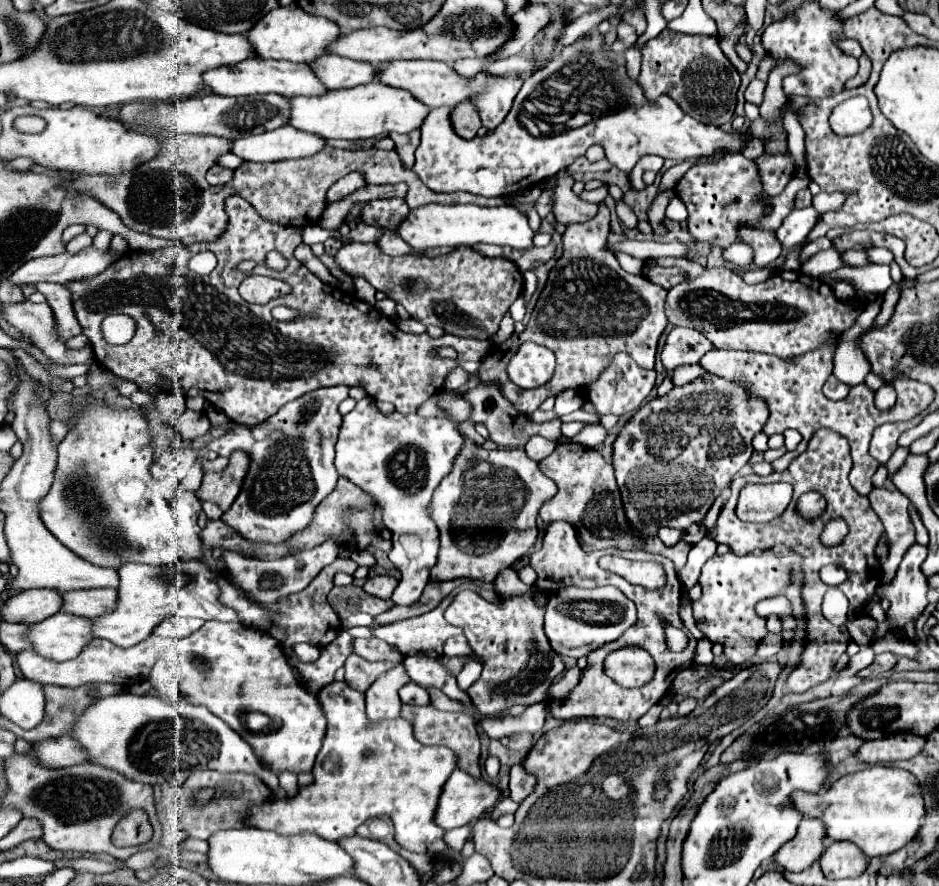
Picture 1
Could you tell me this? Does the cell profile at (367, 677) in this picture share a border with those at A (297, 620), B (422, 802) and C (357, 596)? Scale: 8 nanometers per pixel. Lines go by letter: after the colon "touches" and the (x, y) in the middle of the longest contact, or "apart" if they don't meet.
A: apart
B: touches (353, 688)
C: apart

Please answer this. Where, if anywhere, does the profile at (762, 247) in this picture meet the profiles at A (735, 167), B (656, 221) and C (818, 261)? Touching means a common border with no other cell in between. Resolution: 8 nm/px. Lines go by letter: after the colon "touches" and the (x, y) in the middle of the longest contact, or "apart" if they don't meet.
A: touches (752, 225)
B: apart
C: apart

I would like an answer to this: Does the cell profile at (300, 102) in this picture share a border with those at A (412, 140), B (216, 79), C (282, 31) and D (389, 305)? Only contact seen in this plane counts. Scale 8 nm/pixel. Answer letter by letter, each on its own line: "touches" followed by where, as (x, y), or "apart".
A: touches (402, 133)
B: touches (307, 95)
C: apart
D: apart

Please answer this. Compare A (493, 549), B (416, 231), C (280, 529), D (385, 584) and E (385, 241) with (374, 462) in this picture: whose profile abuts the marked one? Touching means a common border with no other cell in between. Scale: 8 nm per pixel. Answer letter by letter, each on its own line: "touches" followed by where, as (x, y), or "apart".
A: touches (430, 506)
B: apart
C: touches (335, 449)
D: touches (394, 588)
E: apart

